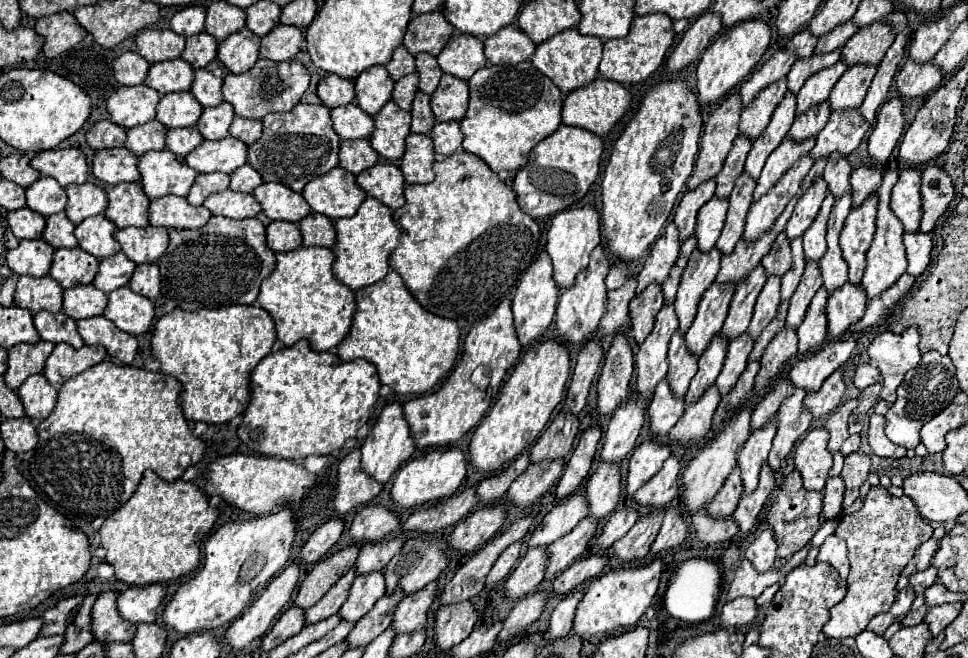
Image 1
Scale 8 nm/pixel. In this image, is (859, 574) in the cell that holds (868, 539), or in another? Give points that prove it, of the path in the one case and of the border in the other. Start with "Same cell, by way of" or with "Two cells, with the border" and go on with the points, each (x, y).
Same cell, by way of (861, 561)

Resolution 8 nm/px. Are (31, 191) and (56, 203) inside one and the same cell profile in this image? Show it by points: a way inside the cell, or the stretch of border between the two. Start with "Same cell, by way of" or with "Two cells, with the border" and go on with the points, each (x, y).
Same cell, by way of (48, 205)

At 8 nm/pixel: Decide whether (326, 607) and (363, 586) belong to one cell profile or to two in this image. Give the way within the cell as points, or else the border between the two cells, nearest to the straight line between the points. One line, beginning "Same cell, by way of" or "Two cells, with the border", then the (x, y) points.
Two cells, with the border (338, 613), (346, 598), (348, 598), (350, 586), (357, 577)

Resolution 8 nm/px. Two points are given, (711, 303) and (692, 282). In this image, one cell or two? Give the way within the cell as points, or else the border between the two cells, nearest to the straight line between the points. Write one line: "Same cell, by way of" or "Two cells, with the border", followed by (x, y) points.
Two cells, with the border (685, 336), (687, 329), (690, 329), (698, 313), (699, 301), (702, 300), (703, 293), (715, 281)

